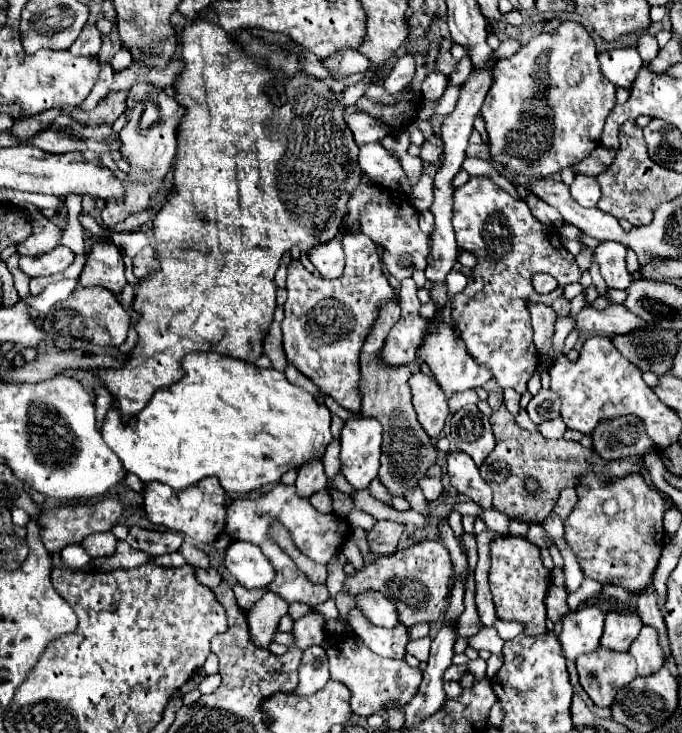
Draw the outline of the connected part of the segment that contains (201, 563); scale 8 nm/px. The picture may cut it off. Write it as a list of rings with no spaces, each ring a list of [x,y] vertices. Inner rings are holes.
[[[188,541],[182,543],[180,553],[182,553],[182,557],[184,557],[188,563],[192,563],[194,567],[200,567],[200,569],[208,569],[208,567],[210,567],[208,555],[206,555],[202,549],[198,549],[198,547],[194,547],[192,543],[188,543]]]

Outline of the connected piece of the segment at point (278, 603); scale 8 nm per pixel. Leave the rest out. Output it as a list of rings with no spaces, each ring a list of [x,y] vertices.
[[[266,591],[260,601],[250,609],[248,613],[248,627],[250,627],[250,639],[256,647],[268,647],[272,643],[274,631],[278,627],[278,621],[288,613],[288,603],[282,597],[276,597],[276,593]]]

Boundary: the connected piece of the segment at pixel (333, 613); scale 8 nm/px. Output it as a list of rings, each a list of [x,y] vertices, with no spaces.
[[[328,599],[328,601],[320,603],[320,605],[314,605],[314,611],[318,611],[320,615],[324,615],[326,619],[336,619],[338,617],[338,609],[336,609],[334,599]]]

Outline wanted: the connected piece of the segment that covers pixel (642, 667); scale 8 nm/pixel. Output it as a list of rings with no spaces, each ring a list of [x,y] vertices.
[[[644,625],[640,635],[632,641],[632,647],[628,653],[636,659],[638,663],[638,675],[652,675],[664,665],[664,653],[658,645],[658,635],[656,629]]]

